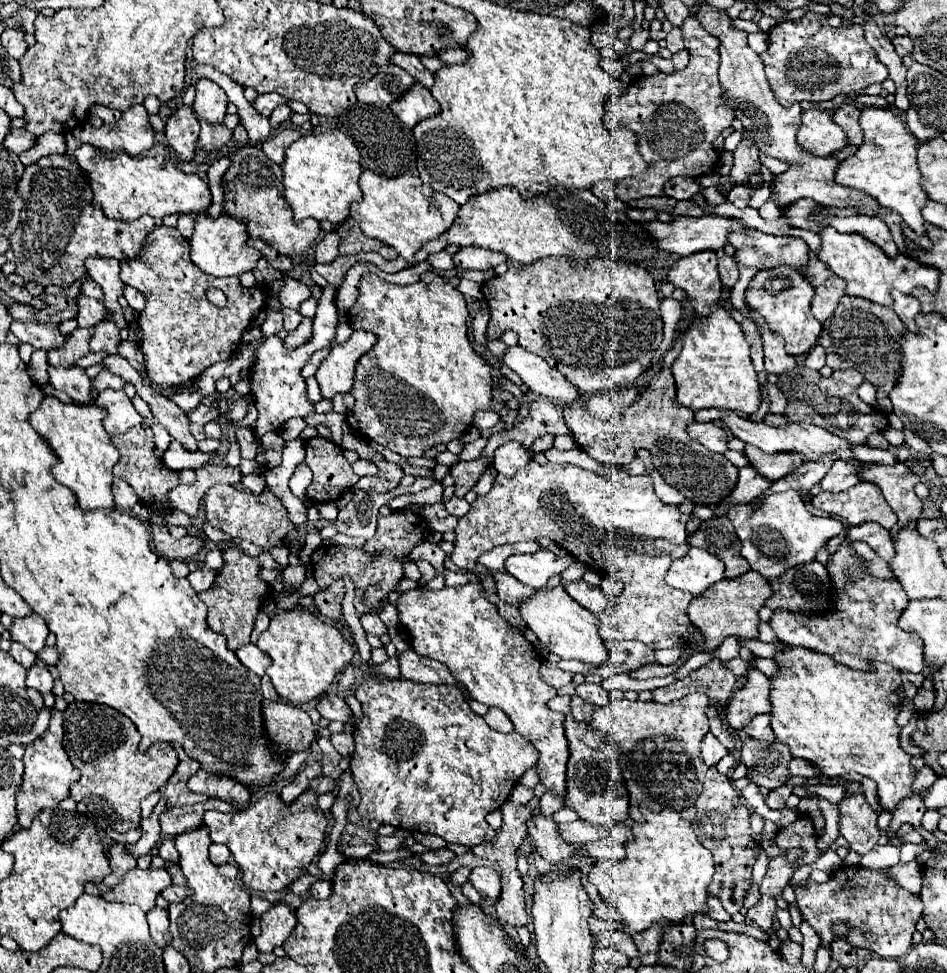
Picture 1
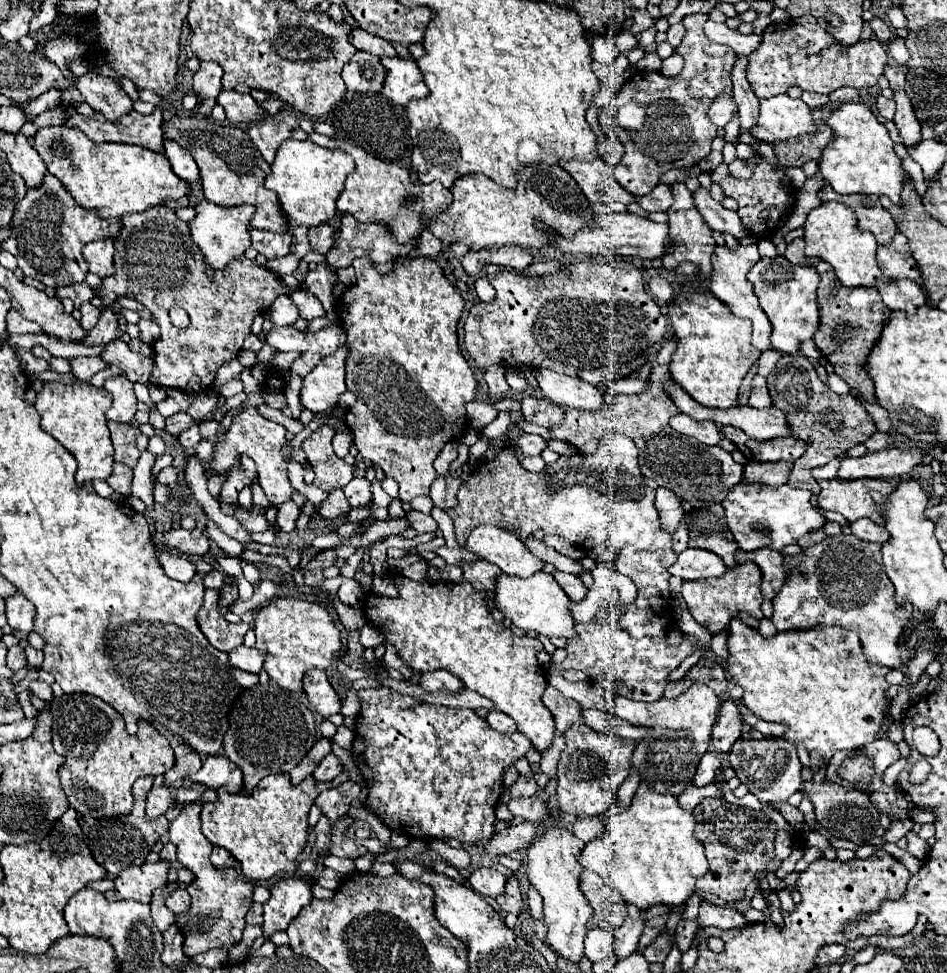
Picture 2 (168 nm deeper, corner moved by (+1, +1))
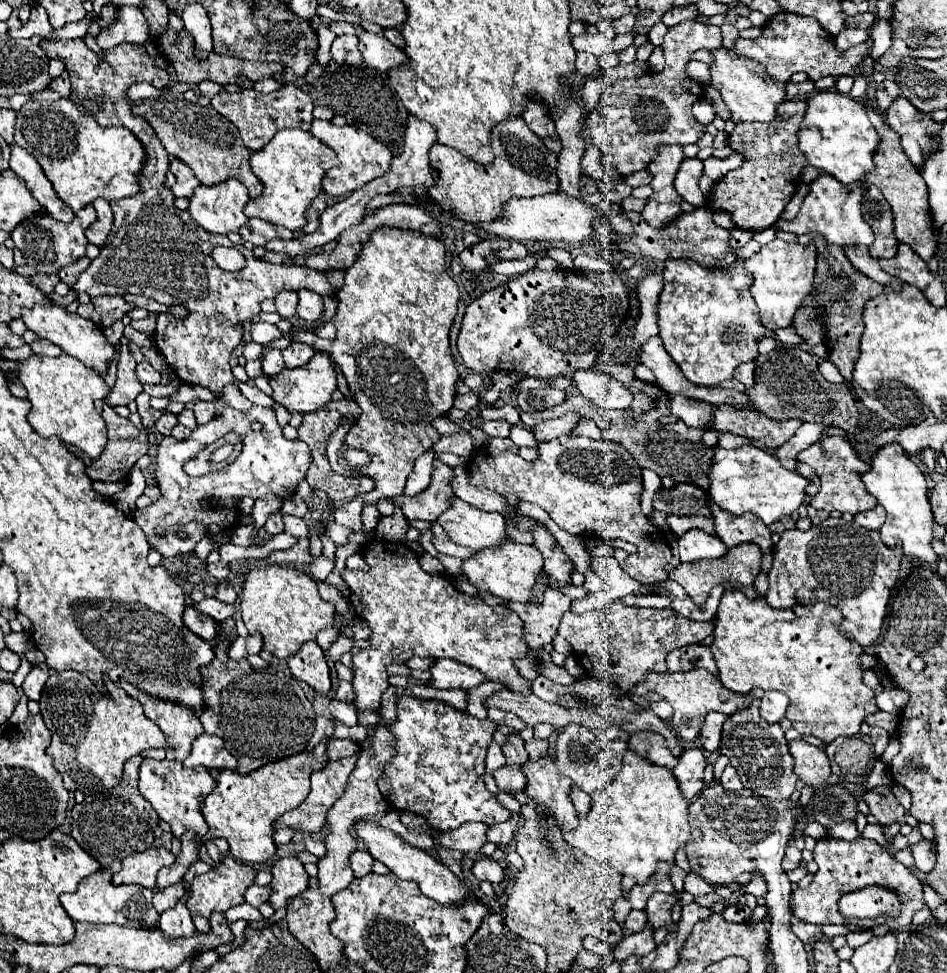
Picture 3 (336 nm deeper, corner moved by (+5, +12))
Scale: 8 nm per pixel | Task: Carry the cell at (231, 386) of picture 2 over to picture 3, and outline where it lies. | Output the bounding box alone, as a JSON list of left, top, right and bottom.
[224,384,252,412]

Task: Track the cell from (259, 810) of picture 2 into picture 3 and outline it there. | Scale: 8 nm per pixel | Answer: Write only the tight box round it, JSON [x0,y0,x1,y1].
[202,742,326,862]

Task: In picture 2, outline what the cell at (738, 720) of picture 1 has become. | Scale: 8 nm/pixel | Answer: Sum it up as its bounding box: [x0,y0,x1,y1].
[712,699,742,753]

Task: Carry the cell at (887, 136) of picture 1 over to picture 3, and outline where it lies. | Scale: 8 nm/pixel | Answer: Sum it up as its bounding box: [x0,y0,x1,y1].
[798,90,880,184]

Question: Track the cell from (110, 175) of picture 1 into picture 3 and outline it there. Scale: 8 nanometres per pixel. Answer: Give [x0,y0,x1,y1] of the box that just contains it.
[14,98,146,212]

